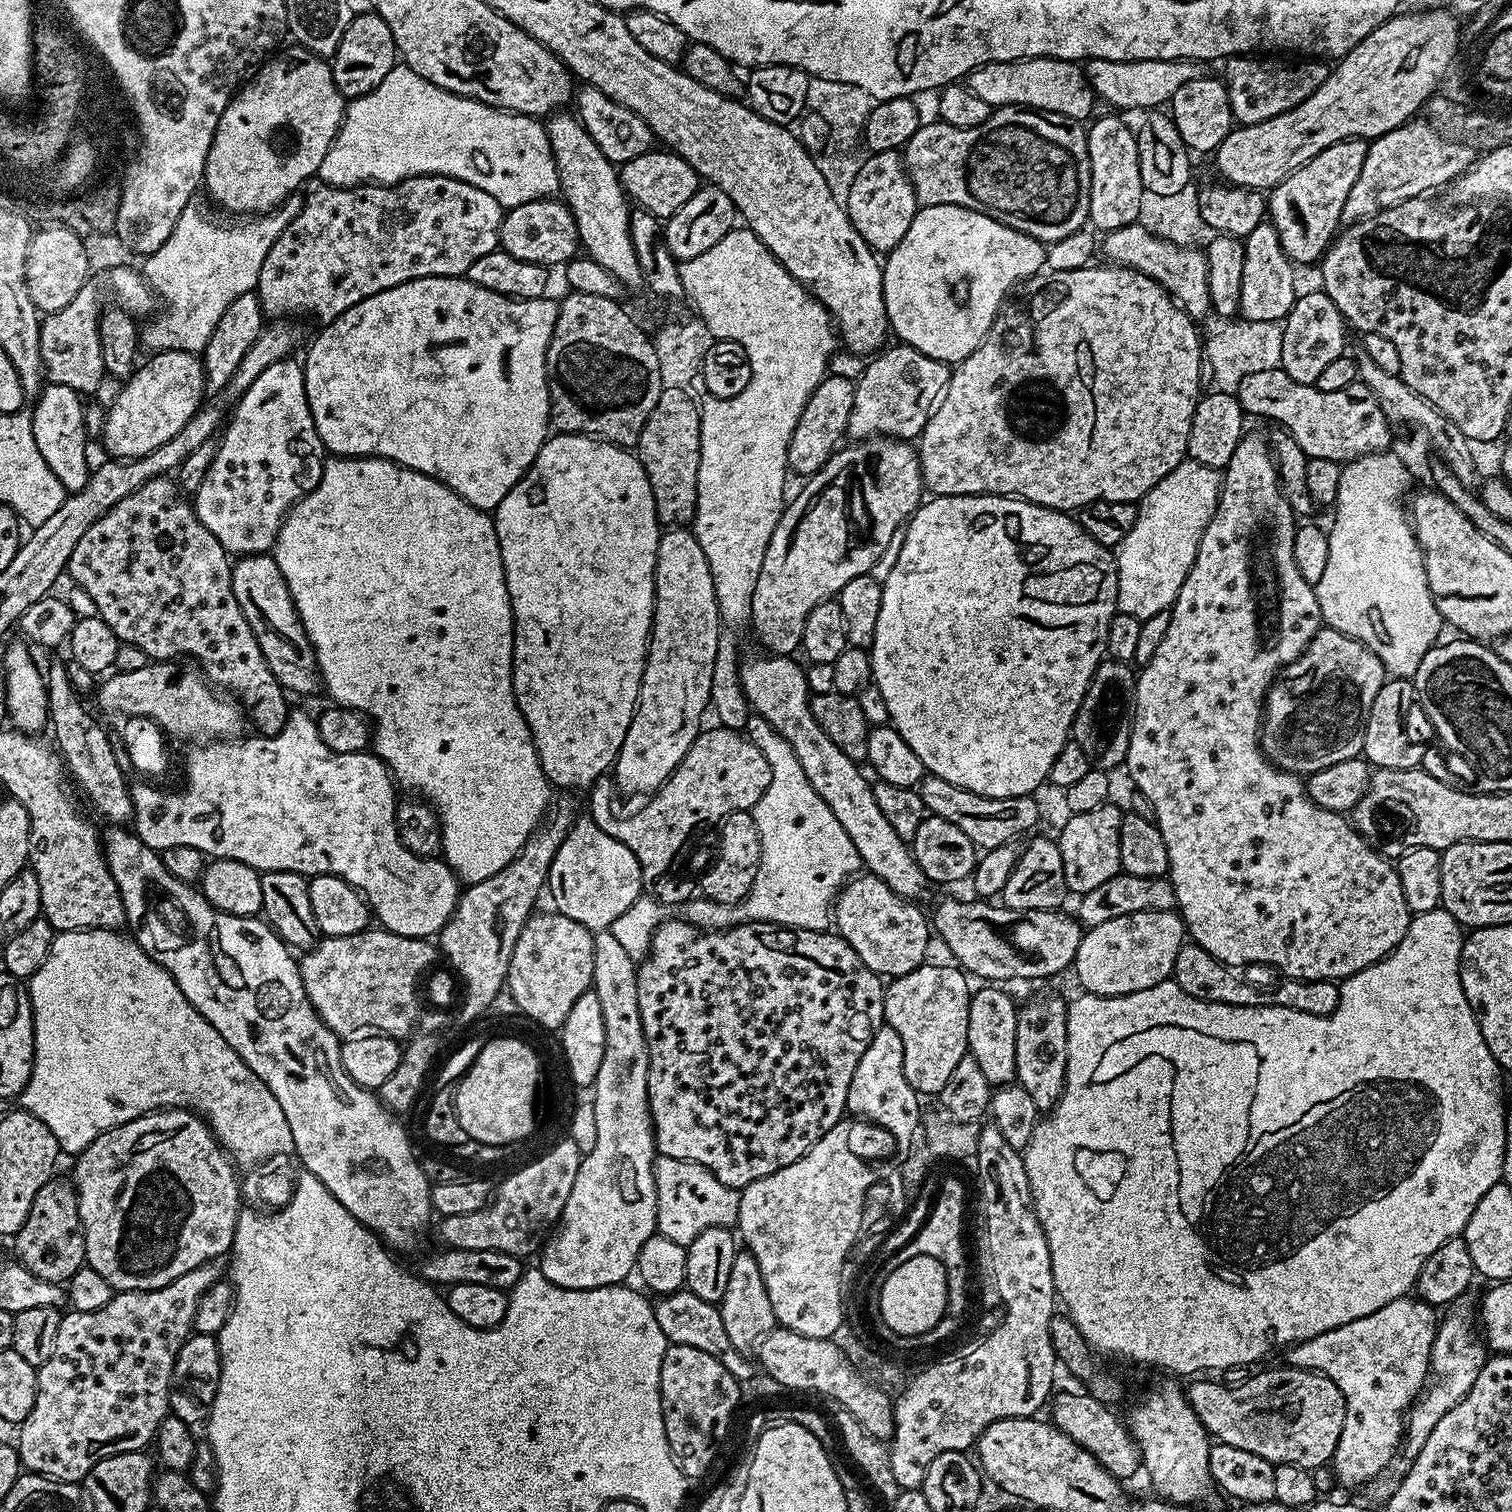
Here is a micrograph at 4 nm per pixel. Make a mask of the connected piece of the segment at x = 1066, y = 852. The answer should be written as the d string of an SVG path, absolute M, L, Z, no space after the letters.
M1109 802L1098 806L1098 810L1077 812L1070 818L1059 838L1062 854L1062 870L1066 870L1066 886L1069 893L1083 894L1110 882L1122 871L1118 854L1118 838L1122 812Z

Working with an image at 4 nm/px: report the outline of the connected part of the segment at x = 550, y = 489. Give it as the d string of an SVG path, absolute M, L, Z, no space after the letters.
M573 432L552 434L538 450L534 462L524 471L524 477L494 509L494 519L514 618L512 685L518 710L522 710L522 718L526 718L526 726L538 750L542 770L548 775L549 785L557 789L591 789L599 781L596 779L615 765L622 742L626 742L626 730L630 730L630 722L636 713L644 660L648 656L648 636L652 632L652 611L656 605L656 551L660 545L662 525L656 518L654 494L650 490L646 470L640 465L635 451L619 448L595 436L579 436Z

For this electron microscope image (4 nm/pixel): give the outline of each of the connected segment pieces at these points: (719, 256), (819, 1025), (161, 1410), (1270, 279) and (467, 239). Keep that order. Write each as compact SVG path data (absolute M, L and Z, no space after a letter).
M747 226L733 227L722 238L718 238L718 242L714 242L714 246L710 246L710 250L706 250L702 254L698 254L698 258L690 258L680 264L680 277L682 278L682 286L684 287L684 295L697 308L699 319L703 320L709 327L710 333L714 340L733 340L738 342L738 346L742 346L742 350L746 350L746 358L750 358L750 383L746 385L746 390L742 390L742 394L734 394L734 398L718 398L714 394L710 394L706 390L705 379L698 373L692 378L689 391L695 396L700 405L700 461L698 462L698 502L696 503L696 519L694 521L694 531L698 546L702 546L702 554L706 554L706 562L710 566L710 578L714 578L714 594L718 602L718 614L720 615L720 623L723 625L720 629L720 637L718 638L718 654L714 658L714 678L710 686L711 715L716 715L715 723L721 728L735 728L744 730L748 727L748 718L750 715L750 705L744 687L740 681L740 666L742 663L742 655L740 656L740 627L747 625L752 619L752 603L754 602L754 585L758 582L758 570L762 570L762 558L766 554L766 546L770 542L770 534L774 534L774 526L778 526L780 515L784 513L786 507L782 498L782 484L786 474L790 471L788 467L788 447L790 446L790 438L794 434L794 426L798 426L798 418L802 414L802 410L806 406L806 402L810 398L810 394L814 394L814 390L822 383L826 373L829 371L828 359L832 356L836 344L838 348L838 333L834 327L834 321L829 316L828 311L816 301L815 296L811 296L797 280L792 277L786 270L786 266L782 266L782 262L778 262L778 258L774 258L774 254L770 254L770 250L763 242L749 230Z
M665 919L652 936L652 945L648 947L648 954L639 961L636 969L638 1014L641 1015L642 1030L644 1031L645 1046L648 1052L648 1110L652 1120L652 1133L655 1136L655 1151L661 1156L689 1160L690 1163L701 1164L706 1170L712 1172L714 1178L728 1187L743 1190L750 1186L750 1182L758 1182L758 1178L766 1178L766 1174L774 1174L774 1170L782 1170L782 1166L790 1166L790 1162L798 1162L827 1132L841 1123L840 1115L845 1115L850 1094L850 1078L854 1078L854 1070L858 1070L858 1062L862 1062L862 1054L870 1046L874 1034L879 1028L885 1027L884 1018L884 989L885 981L877 976L858 954L854 954L852 947L835 931L811 932L805 928L785 928L779 924L767 924L761 920L750 920L747 924L734 924L731 928L719 930L701 930L697 925L687 919Z
M223 1259L211 1260L158 1290L116 1292L102 1310L65 1311L60 1318L54 1354L50 1354L50 1362L36 1373L34 1410L30 1410L18 1428L21 1465L29 1473L49 1476L51 1480L80 1482L86 1473L98 1466L98 1462L102 1462L102 1458L147 1449L156 1439L158 1426L162 1426L170 1414L170 1378L174 1374L178 1352L193 1335L192 1323L198 1302L225 1272Z
M1271 222L1254 226L1252 233L1244 240L1239 315L1250 322L1283 321L1290 314L1298 295L1295 270L1293 261L1282 250L1276 227Z
M408 176L397 184L374 184L365 182L356 184L353 188L335 188L333 184L321 183L304 200L304 205L293 215L292 220L278 234L274 246L270 246L270 254L266 254L266 262L262 262L262 270L258 274L258 282L254 289L261 302L261 310L265 317L273 321L285 318L304 318L300 316L313 316L320 320L321 325L329 324L334 318L341 316L350 306L378 294L382 290L390 290L394 286L402 286L402 282L410 282L414 278L427 276L464 276L482 258L482 254L497 251L500 243L500 223L504 221L505 209L486 190L478 190L478 186L470 186L466 182L456 180L453 176Z

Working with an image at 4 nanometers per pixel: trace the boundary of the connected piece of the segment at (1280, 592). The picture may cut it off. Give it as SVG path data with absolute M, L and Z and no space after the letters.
M1249 431L1238 442L1234 458L1230 458L1230 462L1222 469L1218 506L1202 534L1194 566L1190 574L1186 574L1186 582L1182 582L1178 598L1172 603L1170 627L1166 629L1158 650L1154 650L1154 654L1139 669L1136 677L1136 715L1132 718L1126 769L1128 768L1129 778L1136 783L1135 791L1144 794L1154 806L1157 815L1156 829L1162 834L1162 842L1166 842L1167 879L1171 880L1176 895L1178 915L1194 943L1229 966L1269 964L1281 972L1281 977L1290 980L1343 982L1348 976L1358 974L1358 970L1366 970L1383 956L1390 955L1398 942L1402 942L1408 925L1412 923L1413 913L1408 911L1406 897L1402 895L1402 882L1398 882L1395 863L1369 844L1356 831L1347 815L1331 812L1314 803L1308 797L1305 781L1296 773L1284 772L1271 764L1260 749L1260 725L1268 687L1280 675L1285 664L1294 662L1304 653L1306 646L1322 626L1316 589L1306 582L1306 578L1302 578L1298 562L1294 562L1294 534L1297 527L1298 517L1280 488L1280 479L1267 439Z

